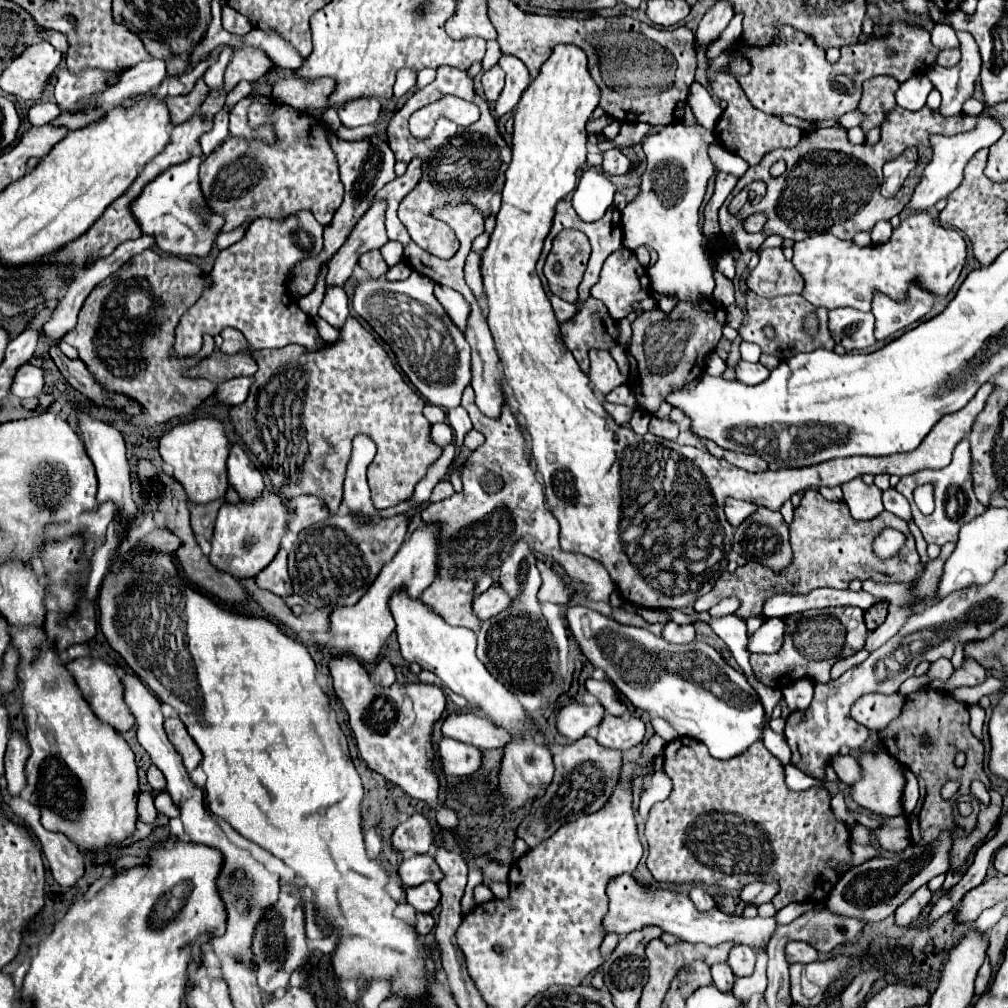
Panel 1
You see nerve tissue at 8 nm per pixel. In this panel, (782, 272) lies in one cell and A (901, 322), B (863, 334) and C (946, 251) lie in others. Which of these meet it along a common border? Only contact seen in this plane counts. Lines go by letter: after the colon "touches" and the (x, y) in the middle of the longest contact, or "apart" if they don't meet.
A: apart
B: apart
C: touches (800, 274)

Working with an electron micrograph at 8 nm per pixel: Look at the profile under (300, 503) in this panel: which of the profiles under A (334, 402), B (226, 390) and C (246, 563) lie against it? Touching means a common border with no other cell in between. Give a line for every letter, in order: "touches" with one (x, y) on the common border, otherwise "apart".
A: touches (317, 497)
B: apart
C: touches (290, 515)

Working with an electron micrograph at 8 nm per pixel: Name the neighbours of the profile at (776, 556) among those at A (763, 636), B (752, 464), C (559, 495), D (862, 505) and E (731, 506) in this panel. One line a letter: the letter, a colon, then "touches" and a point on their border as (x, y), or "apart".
A: apart
B: apart
C: touches (768, 508)
D: apart
E: touches (746, 517)

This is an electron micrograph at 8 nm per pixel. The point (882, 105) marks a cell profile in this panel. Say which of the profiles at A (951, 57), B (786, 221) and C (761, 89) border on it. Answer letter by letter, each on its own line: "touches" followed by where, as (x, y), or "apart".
A: apart
B: touches (886, 115)
C: touches (872, 77)

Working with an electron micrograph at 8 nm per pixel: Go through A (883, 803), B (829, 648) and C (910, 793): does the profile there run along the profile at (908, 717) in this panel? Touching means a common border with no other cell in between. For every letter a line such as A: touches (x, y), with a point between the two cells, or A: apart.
A: touches (893, 755)
B: apart
C: touches (918, 789)

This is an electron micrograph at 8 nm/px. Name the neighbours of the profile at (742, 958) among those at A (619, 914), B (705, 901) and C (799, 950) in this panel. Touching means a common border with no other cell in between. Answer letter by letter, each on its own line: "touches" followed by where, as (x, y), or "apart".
A: touches (746, 945)
B: apart
C: apart

